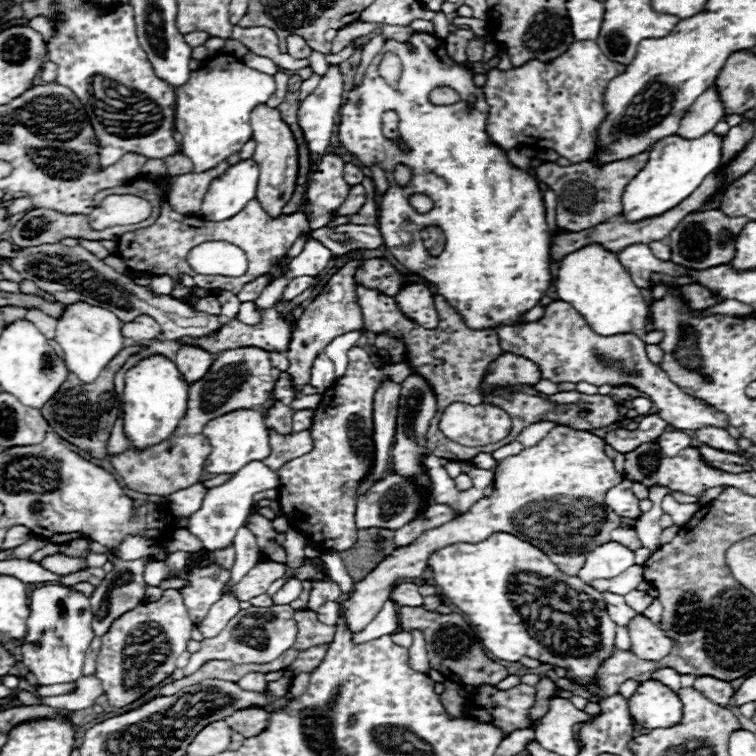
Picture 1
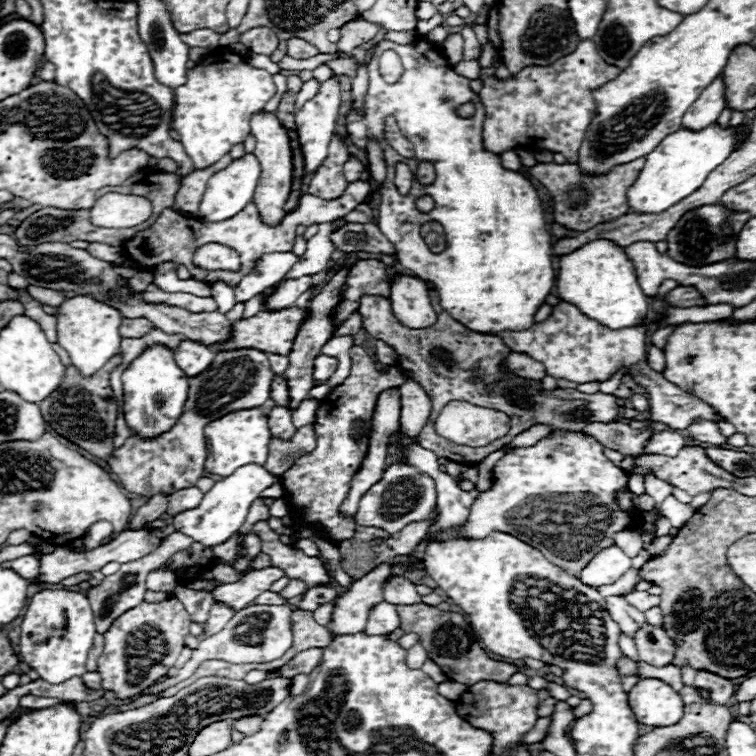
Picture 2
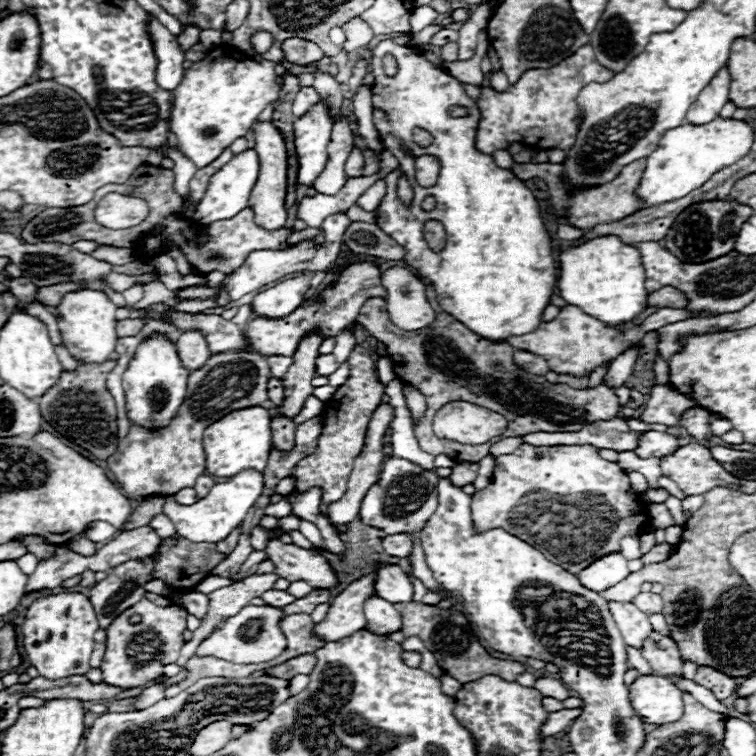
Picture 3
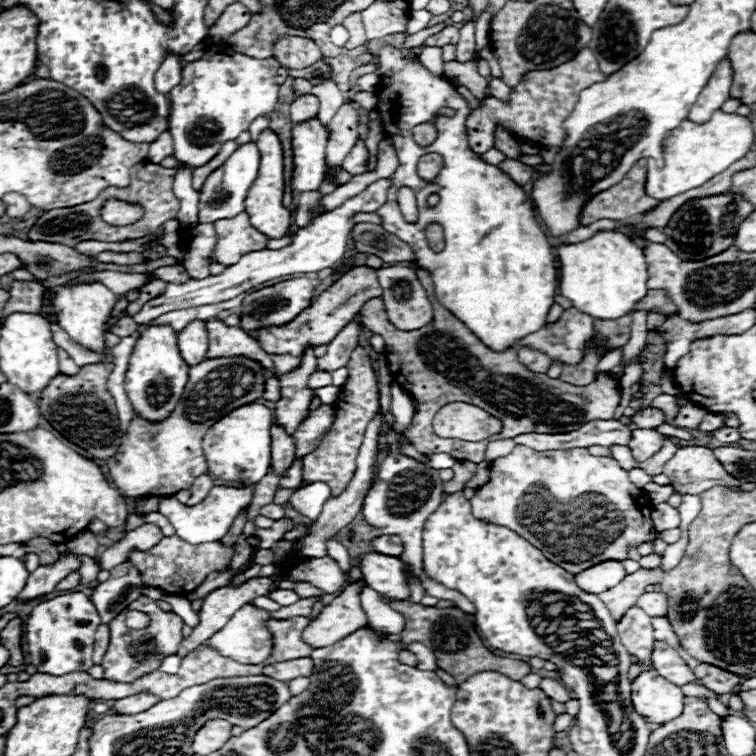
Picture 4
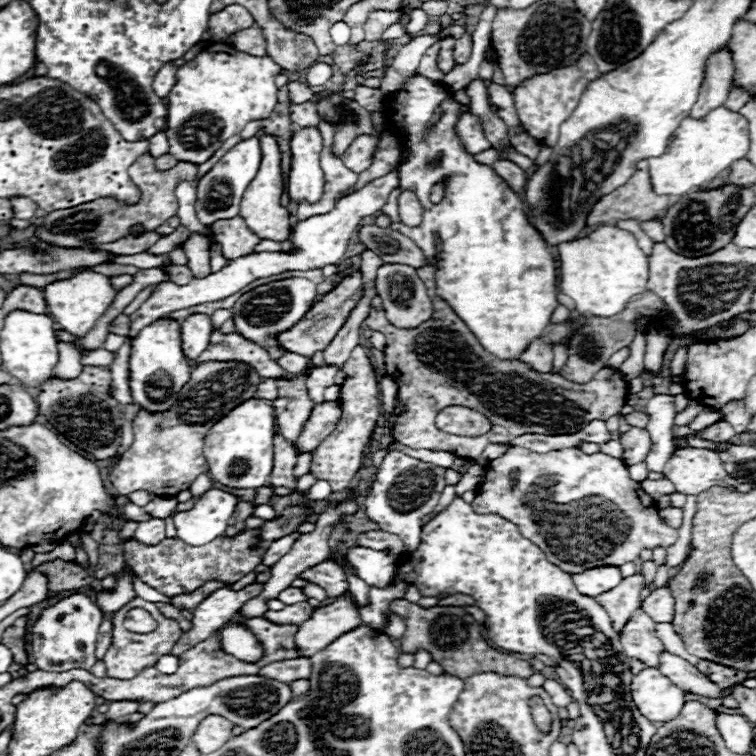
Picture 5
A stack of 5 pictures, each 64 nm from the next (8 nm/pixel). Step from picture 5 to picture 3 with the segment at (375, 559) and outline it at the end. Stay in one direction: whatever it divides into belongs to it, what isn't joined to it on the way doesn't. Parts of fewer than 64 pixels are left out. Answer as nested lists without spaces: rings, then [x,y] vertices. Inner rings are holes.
[[[390,564],[378,566],[378,582],[376,582],[376,592],[380,598],[398,604],[398,602],[412,602],[414,588],[408,576],[398,568]]]

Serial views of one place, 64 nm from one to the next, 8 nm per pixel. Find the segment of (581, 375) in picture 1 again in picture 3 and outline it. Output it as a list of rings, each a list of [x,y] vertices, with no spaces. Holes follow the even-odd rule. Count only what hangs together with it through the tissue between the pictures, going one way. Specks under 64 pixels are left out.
[[[562,306],[560,314],[550,320],[542,322],[534,332],[522,334],[522,336],[510,336],[506,342],[516,350],[528,350],[536,356],[542,356],[548,362],[548,368],[556,374],[568,374],[574,378],[582,378],[592,374],[598,366],[612,362],[622,352],[626,352],[630,346],[642,344],[642,338],[650,330],[658,330],[662,326],[686,320],[686,318],[708,318],[706,312],[690,312],[686,308],[660,308],[658,312],[650,314],[640,326],[626,326],[624,330],[614,330],[602,324],[600,320],[584,314],[576,306]],[[654,384],[650,392],[650,402],[640,416],[642,422],[650,424],[666,424],[666,426],[680,426],[680,418],[686,410],[700,408],[700,404],[688,396],[678,392],[674,386]]]

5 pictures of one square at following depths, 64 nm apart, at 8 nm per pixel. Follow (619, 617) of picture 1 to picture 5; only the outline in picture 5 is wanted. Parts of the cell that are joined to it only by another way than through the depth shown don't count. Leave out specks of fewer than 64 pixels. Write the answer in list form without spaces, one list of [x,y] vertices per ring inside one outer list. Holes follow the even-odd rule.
[[[642,608],[632,612],[620,632],[620,640],[630,658],[638,658],[646,668],[658,666],[658,654],[664,650],[664,644],[656,638],[654,620]]]

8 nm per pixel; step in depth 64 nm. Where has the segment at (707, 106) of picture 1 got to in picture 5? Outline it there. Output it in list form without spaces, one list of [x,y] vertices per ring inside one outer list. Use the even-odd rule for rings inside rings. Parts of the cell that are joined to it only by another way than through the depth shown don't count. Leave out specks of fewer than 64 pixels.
[[[724,48],[720,50],[720,54],[714,54],[708,62],[708,74],[704,78],[704,86],[700,88],[696,106],[692,106],[690,112],[694,120],[702,120],[708,112],[726,102],[732,76],[734,76],[734,62],[728,48]]]

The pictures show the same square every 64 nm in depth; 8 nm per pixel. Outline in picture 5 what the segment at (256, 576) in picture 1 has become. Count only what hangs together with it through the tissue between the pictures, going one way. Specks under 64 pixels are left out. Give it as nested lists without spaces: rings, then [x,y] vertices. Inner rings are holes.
[[[252,582],[256,586],[244,586],[242,590],[232,590],[228,586],[212,592],[206,600],[202,600],[196,608],[194,608],[194,620],[192,620],[192,630],[184,632],[180,636],[180,642],[176,642],[176,646],[172,648],[174,656],[184,654],[186,650],[194,648],[196,644],[200,644],[202,640],[206,640],[212,632],[220,630],[228,620],[232,620],[238,610],[242,608],[242,604],[254,596],[258,596],[258,592],[264,588],[264,584]]]

